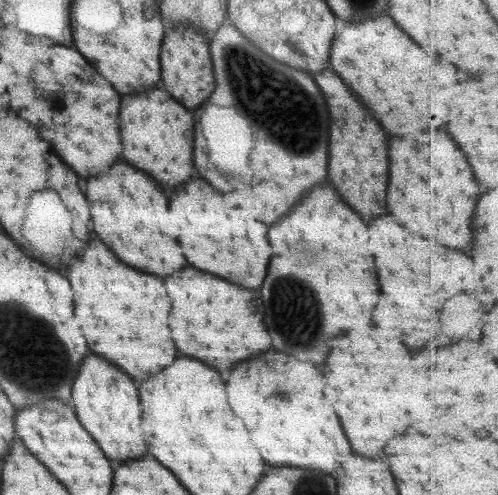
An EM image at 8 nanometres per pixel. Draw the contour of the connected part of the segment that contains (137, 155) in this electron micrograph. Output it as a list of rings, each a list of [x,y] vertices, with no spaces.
[[[145,90],[135,96],[121,98],[119,112],[119,132],[123,144],[123,160],[145,172],[163,192],[173,190],[183,184],[193,174],[191,162],[191,144],[193,144],[193,118],[191,114],[171,100],[167,92],[161,90]]]

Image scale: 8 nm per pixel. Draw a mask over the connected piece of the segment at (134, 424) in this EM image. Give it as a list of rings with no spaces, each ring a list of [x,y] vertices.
[[[87,356],[79,368],[79,374],[71,388],[73,410],[79,424],[89,432],[89,436],[97,442],[105,458],[113,462],[137,460],[147,452],[143,432],[139,428],[141,410],[135,384],[119,370],[115,370],[109,362],[99,360],[95,356]]]

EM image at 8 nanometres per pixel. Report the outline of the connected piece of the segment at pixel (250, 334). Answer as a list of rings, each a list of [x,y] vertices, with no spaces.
[[[193,268],[167,276],[163,280],[163,288],[171,298],[169,328],[173,330],[175,338],[179,336],[175,346],[183,356],[201,360],[203,364],[221,372],[269,348],[269,334],[261,322],[263,306],[259,294],[237,288]]]

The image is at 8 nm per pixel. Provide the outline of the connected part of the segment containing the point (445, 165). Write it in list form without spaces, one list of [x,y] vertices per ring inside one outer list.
[[[423,130],[389,142],[389,184],[387,208],[397,222],[429,242],[441,242],[471,254],[473,214],[481,186],[457,142],[443,130]]]

